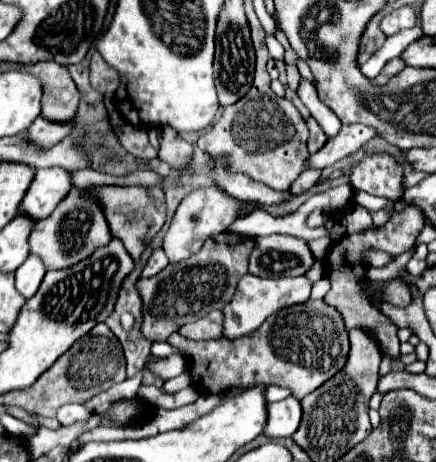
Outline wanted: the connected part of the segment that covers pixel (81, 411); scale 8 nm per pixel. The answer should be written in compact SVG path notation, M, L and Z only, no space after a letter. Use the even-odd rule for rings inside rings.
M63 405L57 411L57 419L61 425L73 425L73 423L85 423L91 417L91 413L83 405Z

